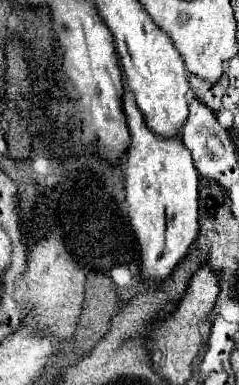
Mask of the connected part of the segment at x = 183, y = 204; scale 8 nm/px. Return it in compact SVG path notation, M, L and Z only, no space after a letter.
M124 85L122 103L130 129L130 145L126 149L124 163L126 203L130 223L140 245L142 279L148 281L148 277L168 277L172 267L178 265L188 253L198 233L198 171L180 137L166 139L148 129L128 85Z

